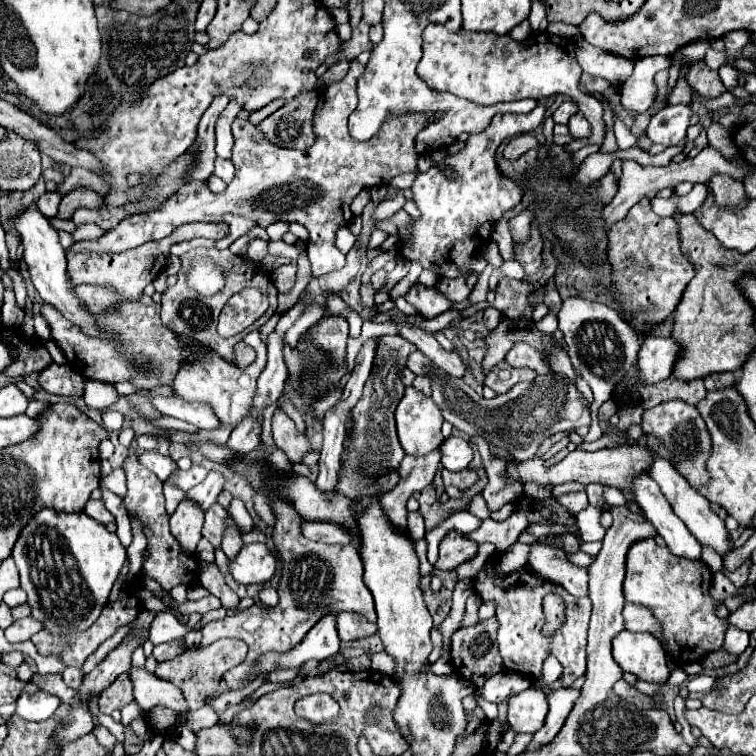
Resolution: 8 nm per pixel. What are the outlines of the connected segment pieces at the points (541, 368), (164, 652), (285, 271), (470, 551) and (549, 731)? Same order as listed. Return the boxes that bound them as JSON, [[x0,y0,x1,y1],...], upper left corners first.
[[505,344,549,374],[153,640,185,662],[271,266,295,292],[435,532,477,570],[527,688,579,750]]

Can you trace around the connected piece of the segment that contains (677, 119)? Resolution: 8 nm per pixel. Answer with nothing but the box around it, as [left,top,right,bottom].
[647,104,693,146]

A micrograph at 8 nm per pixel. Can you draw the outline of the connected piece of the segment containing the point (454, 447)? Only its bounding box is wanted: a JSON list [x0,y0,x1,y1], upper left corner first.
[441,438,473,470]

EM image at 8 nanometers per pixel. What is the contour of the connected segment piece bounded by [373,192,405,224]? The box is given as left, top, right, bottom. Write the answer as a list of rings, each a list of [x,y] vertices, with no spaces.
[[[399,192],[393,200],[385,200],[381,204],[377,204],[377,208],[373,210],[373,224],[379,224],[381,220],[387,220],[391,218],[395,212],[399,212],[405,204],[405,198],[403,198],[403,192]]]

